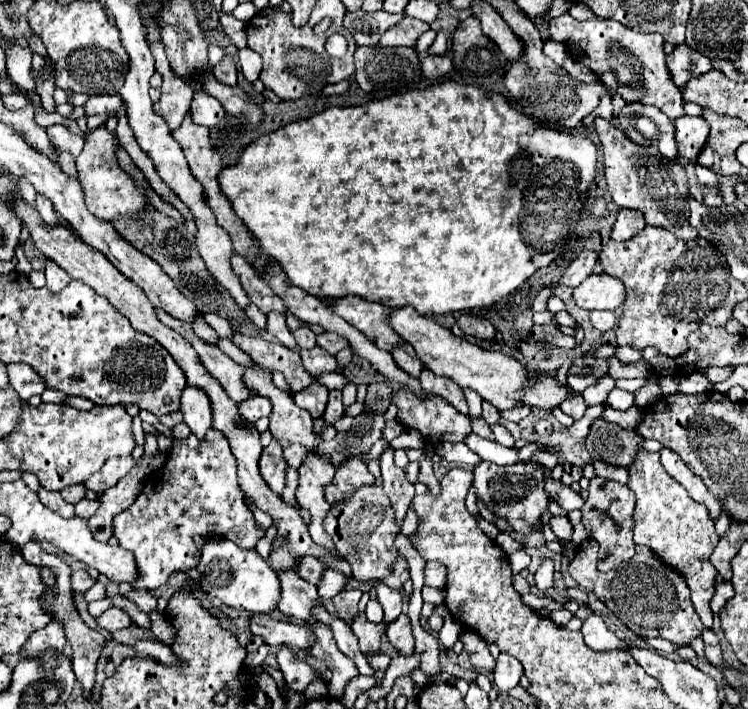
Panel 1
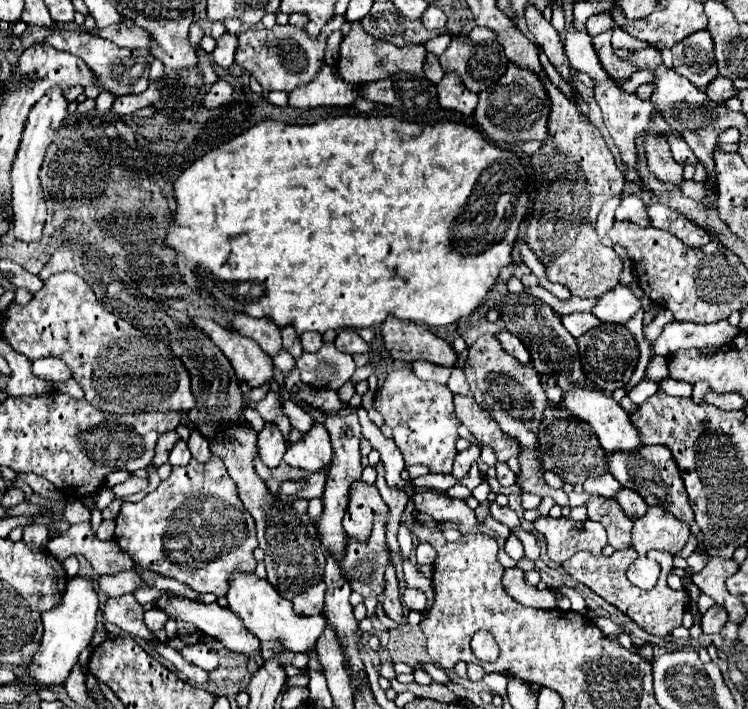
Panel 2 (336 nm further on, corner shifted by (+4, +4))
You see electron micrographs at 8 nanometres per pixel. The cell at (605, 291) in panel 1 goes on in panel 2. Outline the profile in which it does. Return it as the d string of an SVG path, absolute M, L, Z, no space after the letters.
M616 285L616 289L610 289L602 297L598 297L592 313L604 323L624 325L638 309L640 299L626 285Z

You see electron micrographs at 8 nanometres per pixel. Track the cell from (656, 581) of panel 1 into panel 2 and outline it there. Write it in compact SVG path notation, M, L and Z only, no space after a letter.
M632 547L622 549L622 551L614 551L614 555L610 555L610 557L592 557L592 553L580 551L574 557L570 557L568 561L564 561L562 567L574 581L584 583L594 593L598 593L602 599L606 599L610 605L618 607L636 625L640 625L646 633L656 635L656 637L666 637L666 635L672 633L672 629L682 625L682 617L684 617L684 613L686 613L688 605L690 605L690 597L688 597L686 591L674 591L666 583L666 575L672 571L672 555L668 555L664 551L648 553L648 559L658 561L658 565L662 567L660 579L658 579L658 583L656 583L656 587L652 591L644 591L644 589L632 585L626 579L628 565L632 565L636 559L638 559L638 553Z

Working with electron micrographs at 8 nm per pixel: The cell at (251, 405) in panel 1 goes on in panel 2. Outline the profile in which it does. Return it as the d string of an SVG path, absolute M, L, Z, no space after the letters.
M284 399L282 401L282 409L284 409L284 415L290 419L290 423L300 431L300 433L306 433L310 429L310 425L314 423L314 419L294 401L290 399Z

